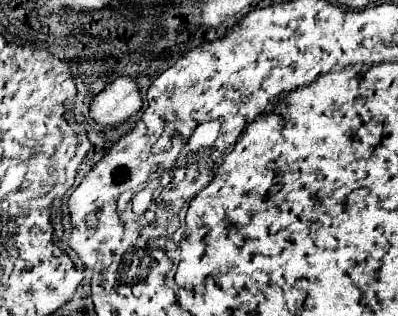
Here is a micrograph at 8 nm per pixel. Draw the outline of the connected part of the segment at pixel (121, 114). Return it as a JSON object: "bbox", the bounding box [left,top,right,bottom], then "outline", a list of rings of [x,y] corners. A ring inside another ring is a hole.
{"bbox":[90,76,142,128],"outline":[[[122,76],[92,100],[90,118],[104,128],[114,128],[124,124],[140,108],[142,98],[136,82],[130,76]]]}

